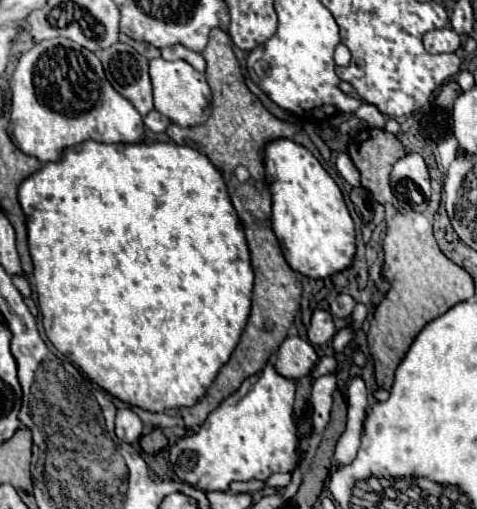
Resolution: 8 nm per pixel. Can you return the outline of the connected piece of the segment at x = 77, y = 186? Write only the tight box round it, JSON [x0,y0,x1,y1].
[18,140,254,412]

